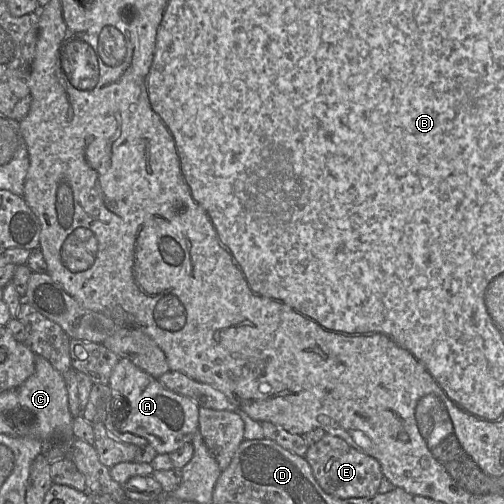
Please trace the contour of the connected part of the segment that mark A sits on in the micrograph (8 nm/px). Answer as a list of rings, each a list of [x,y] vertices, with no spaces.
[[[120,358],[109,384],[112,391],[111,409],[115,428],[145,438],[158,454],[171,454],[192,442],[199,429],[199,406],[190,398],[165,388],[156,378],[141,370],[129,359]]]

